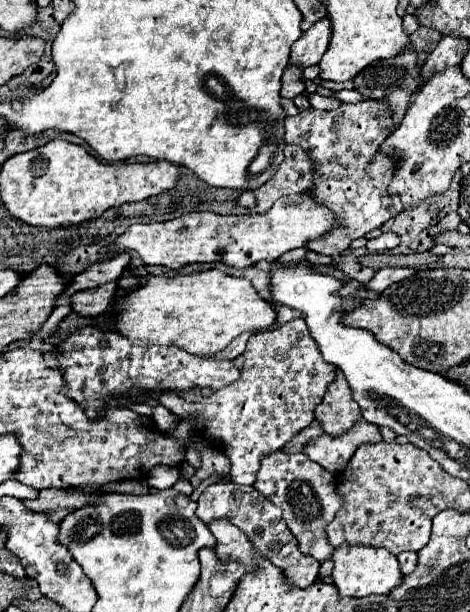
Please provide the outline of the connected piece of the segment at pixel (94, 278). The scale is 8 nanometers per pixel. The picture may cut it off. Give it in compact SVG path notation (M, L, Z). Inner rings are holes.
M116 254L116 256L108 258L108 260L92 264L88 270L84 270L78 276L74 276L74 280L72 280L74 282L74 292L96 288L100 284L118 280L122 270L128 266L128 260L130 260L128 254Z

